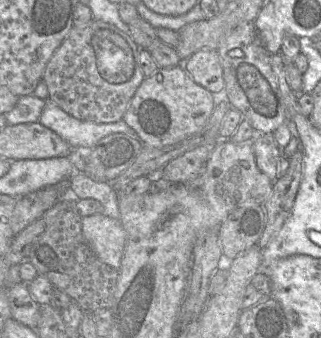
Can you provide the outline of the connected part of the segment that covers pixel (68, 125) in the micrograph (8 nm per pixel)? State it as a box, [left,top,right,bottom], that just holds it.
[32,80,138,148]

